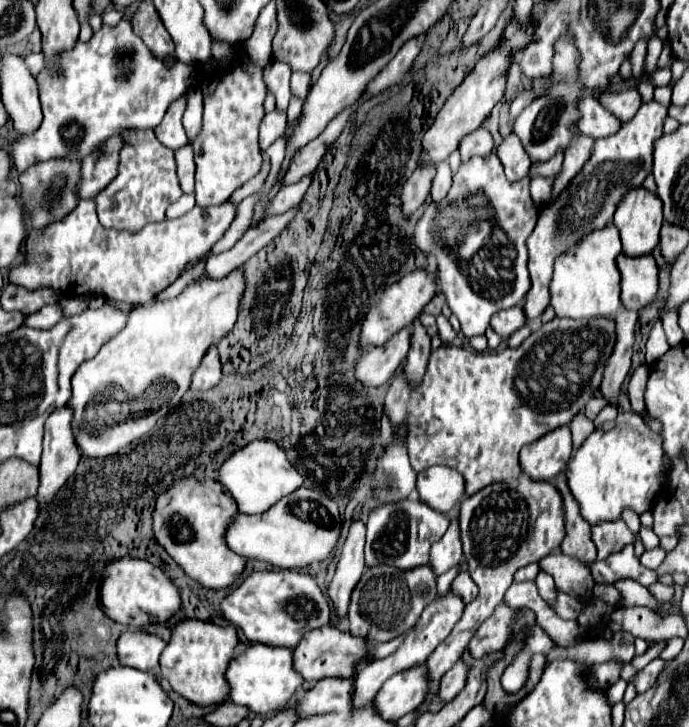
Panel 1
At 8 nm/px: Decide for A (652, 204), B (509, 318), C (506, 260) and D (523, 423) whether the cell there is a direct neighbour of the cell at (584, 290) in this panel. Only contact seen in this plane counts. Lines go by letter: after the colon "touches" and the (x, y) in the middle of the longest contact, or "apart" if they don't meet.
A: touches (619, 237)
B: apart
C: apart
D: touches (583, 317)

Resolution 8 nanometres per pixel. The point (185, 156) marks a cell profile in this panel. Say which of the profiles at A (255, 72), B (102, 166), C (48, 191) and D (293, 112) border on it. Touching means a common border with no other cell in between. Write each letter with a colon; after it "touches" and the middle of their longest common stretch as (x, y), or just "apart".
A: touches (194, 166)
B: apart
C: apart
D: apart

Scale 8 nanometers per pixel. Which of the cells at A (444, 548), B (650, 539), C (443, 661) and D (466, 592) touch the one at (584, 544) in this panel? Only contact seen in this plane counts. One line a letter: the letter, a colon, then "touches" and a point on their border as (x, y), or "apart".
A: apart
B: apart
C: touches (562, 512)
D: apart

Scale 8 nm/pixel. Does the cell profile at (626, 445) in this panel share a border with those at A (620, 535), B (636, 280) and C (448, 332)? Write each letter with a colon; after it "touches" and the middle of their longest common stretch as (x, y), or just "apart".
A: touches (604, 521)
B: apart
C: apart

